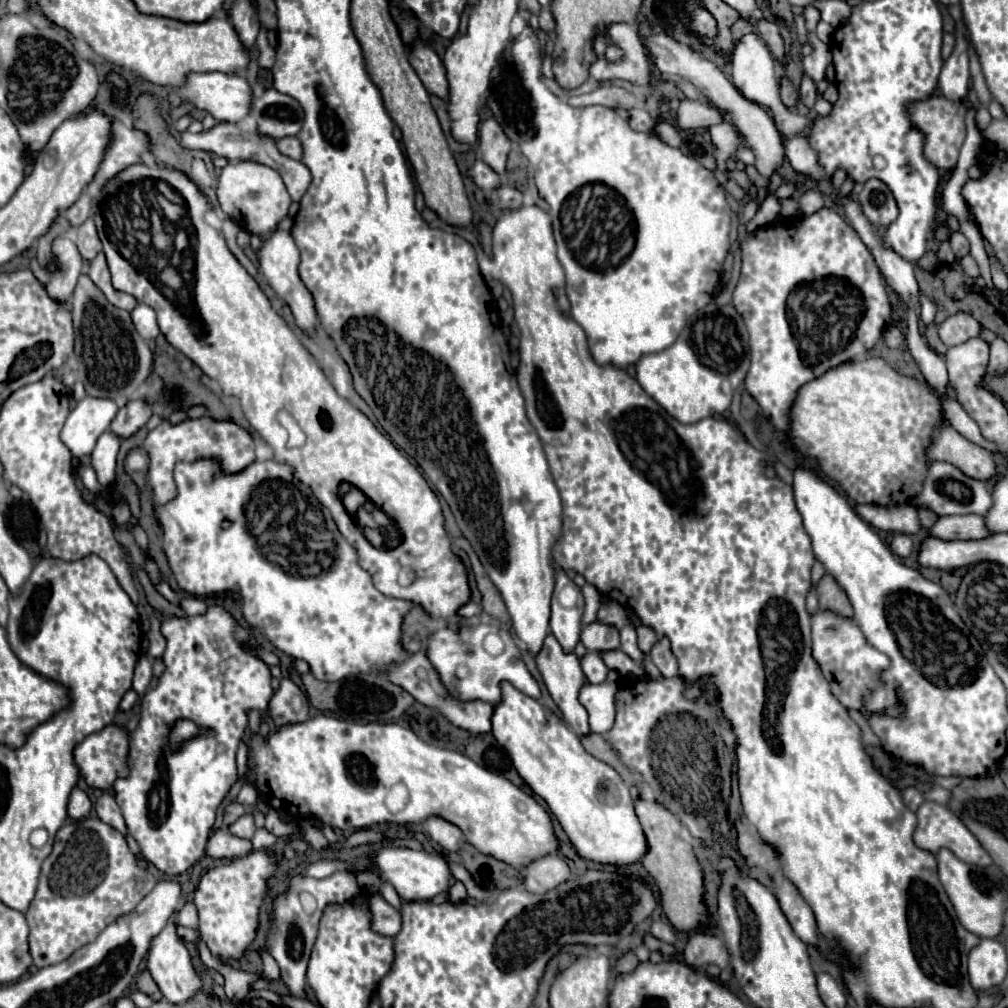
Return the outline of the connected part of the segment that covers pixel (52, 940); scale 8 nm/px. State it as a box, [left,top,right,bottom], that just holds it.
[26,818,156,968]

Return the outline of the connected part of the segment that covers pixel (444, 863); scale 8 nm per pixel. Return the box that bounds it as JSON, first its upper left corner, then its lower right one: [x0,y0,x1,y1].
[376,848,450,900]

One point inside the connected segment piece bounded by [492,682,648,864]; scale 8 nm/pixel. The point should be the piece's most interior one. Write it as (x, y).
(589, 799)

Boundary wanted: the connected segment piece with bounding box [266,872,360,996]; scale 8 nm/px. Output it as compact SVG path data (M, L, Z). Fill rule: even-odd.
M336 872L324 880L298 874L291 876L288 888L274 898L270 910L272 926L266 934L266 950L278 962L282 980L286 982L288 990L294 996L304 996L306 966L308 966L308 958L318 934L318 922L320 922L324 906L330 902L348 902L352 896L360 892L358 888L360 886L354 874L348 874L348 872Z

